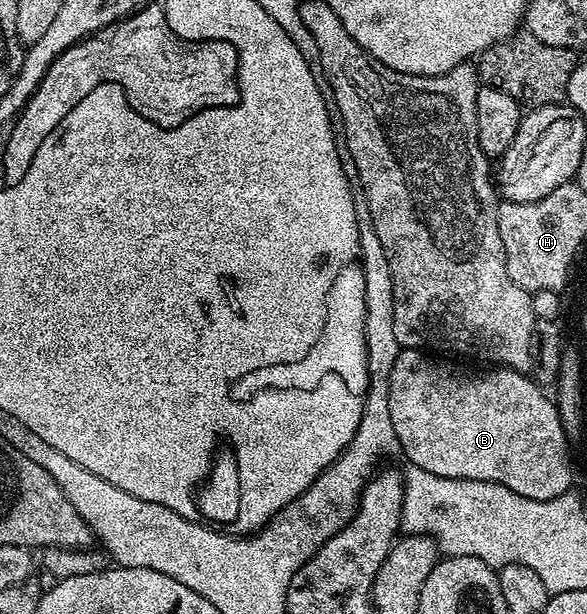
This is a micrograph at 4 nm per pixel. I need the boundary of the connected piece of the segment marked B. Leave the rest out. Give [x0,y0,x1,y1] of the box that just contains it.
[389,348,571,499]

